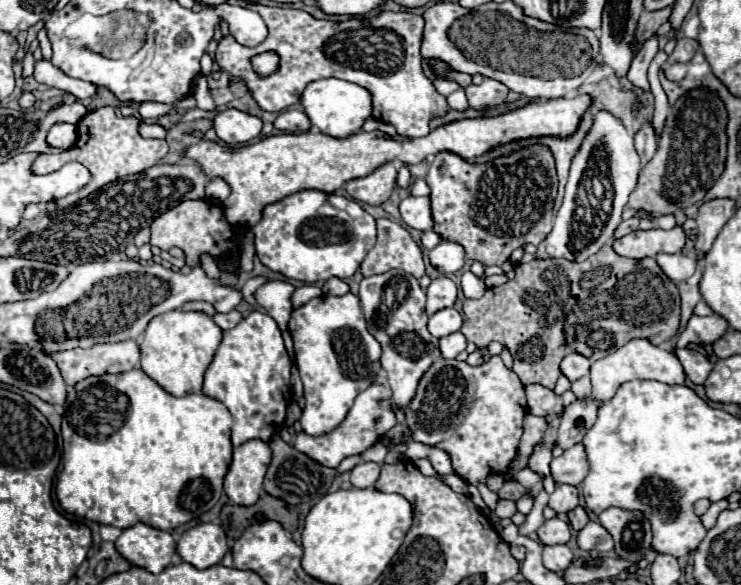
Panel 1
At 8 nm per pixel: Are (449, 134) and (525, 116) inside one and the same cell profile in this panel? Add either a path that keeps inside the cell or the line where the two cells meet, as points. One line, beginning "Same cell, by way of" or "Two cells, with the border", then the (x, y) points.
Same cell, by way of (488, 127)

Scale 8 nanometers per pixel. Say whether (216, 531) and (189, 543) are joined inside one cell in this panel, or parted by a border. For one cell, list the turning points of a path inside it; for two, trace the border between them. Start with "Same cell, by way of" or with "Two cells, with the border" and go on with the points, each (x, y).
Same cell, by way of (201, 528)

